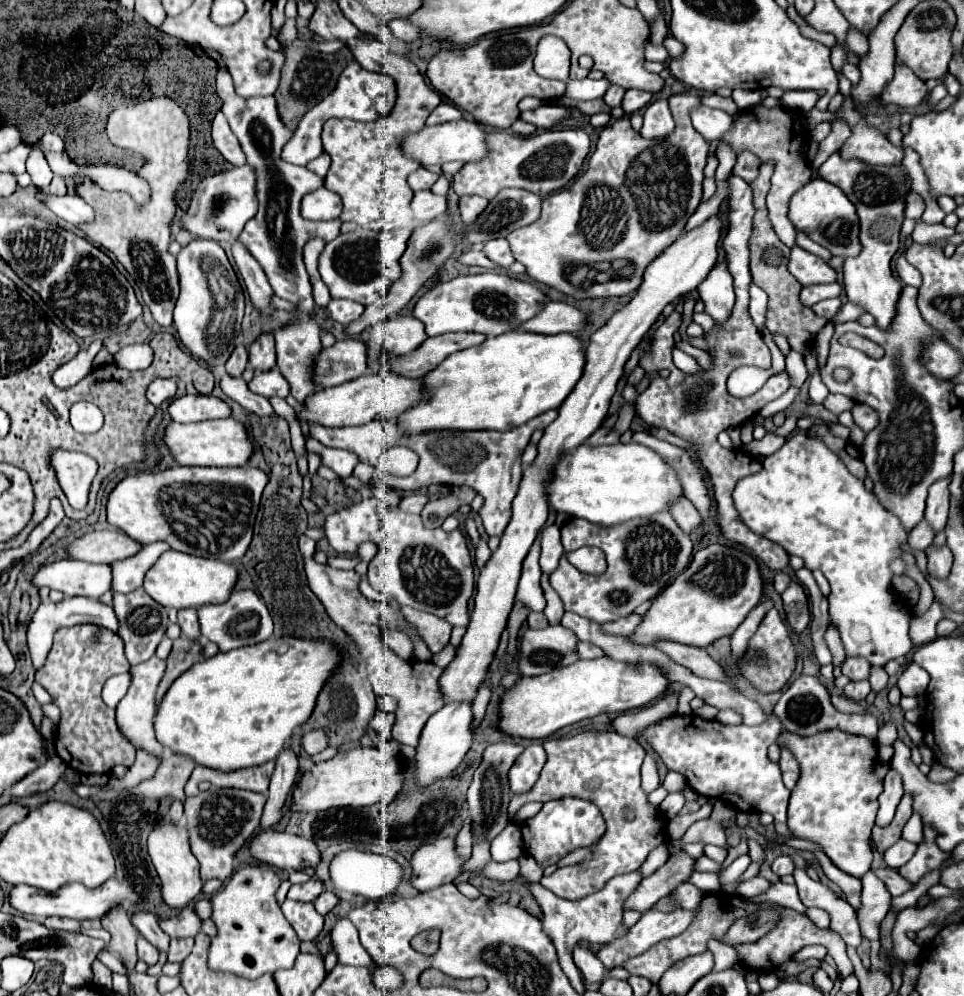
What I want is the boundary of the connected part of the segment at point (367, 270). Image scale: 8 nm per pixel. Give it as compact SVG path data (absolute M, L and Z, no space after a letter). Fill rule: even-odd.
M355 229L351 233L339 235L329 245L325 245L319 257L319 273L329 287L331 297L353 299L361 305L371 305L377 299L385 297L389 285L401 277L399 259L407 247L409 235L411 229L393 229L381 233Z

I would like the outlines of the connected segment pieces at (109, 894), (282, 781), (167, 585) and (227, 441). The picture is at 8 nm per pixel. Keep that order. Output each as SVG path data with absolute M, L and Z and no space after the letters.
M109 879L109 881L105 881L103 885L99 885L95 889L87 889L81 883L69 883L69 885L63 885L57 893L47 893L47 891L37 889L37 887L15 885L9 893L9 905L15 911L19 911L21 915L39 917L39 919L45 919L45 917L67 917L67 919L79 919L79 921L83 921L83 919L101 919L101 915L105 915L105 911L109 911L115 905L129 907L129 905L139 903L139 901L141 901L139 893L135 893L127 885L121 885L115 879Z
M285 747L275 761L275 771L271 775L271 785L267 793L267 805L261 817L261 827L271 827L281 819L281 807L297 779L297 771L299 771L299 761L295 751L291 747Z
M165 551L157 563L145 573L143 589L147 595L151 595L157 603L163 607L201 607L205 603L223 603L225 597L233 591L233 585L237 581L237 571L231 563L203 559L179 551Z
M227 417L201 423L169 423L163 433L163 443L173 453L179 465L211 465L211 467L241 467L255 451L243 423Z

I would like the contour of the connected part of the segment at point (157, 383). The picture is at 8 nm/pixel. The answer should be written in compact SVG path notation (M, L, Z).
M155 379L155 381L147 387L147 399L149 399L153 405L161 405L163 401L173 399L175 389L177 389L177 385L175 385L173 379Z

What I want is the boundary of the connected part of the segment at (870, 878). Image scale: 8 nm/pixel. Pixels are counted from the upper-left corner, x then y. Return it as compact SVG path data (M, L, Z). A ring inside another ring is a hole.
M867 871L861 877L863 883L863 891L861 891L861 907L855 911L857 913L857 921L861 927L861 935L867 937L871 941L871 969L883 969L883 963L877 957L877 949L879 949L879 925L885 919L885 915L889 913L889 903L891 903L891 895L887 891L887 887L871 873Z

